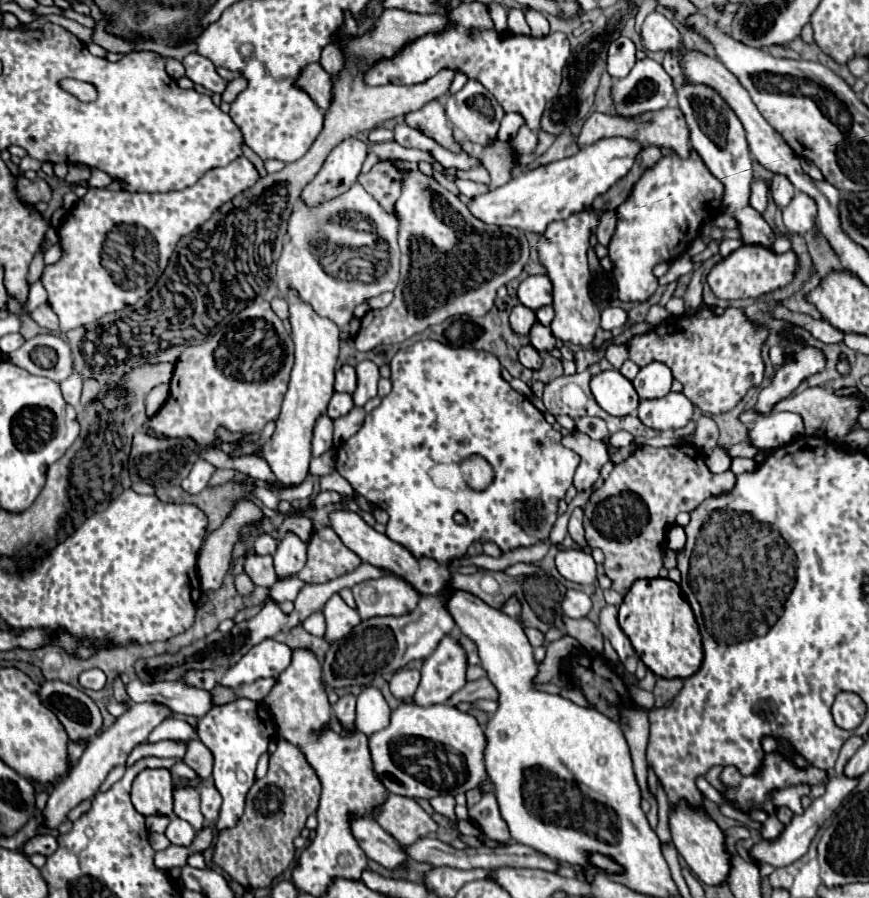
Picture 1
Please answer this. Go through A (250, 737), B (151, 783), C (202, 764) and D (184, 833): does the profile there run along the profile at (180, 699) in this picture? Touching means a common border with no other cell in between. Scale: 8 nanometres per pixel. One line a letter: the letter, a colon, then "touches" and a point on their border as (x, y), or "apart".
A: touches (205, 712)
B: apart
C: apart
D: apart

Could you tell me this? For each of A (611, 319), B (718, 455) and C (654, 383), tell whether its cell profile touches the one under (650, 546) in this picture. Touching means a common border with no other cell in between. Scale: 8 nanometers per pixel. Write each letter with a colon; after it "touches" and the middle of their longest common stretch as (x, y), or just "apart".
A: apart
B: touches (710, 470)
C: apart

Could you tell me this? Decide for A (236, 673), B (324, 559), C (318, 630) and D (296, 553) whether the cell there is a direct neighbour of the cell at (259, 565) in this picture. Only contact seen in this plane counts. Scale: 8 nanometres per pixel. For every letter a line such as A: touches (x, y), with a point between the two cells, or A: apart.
A: apart
B: apart
C: apart
D: touches (273, 566)

